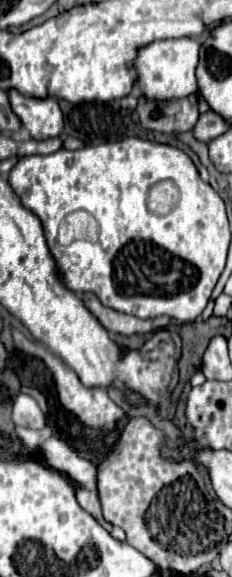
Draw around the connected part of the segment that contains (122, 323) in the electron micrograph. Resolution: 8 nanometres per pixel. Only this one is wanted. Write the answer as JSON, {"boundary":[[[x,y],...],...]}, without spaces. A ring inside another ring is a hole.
{"boundary":[[[85,293],[83,301],[87,305],[87,309],[99,319],[99,323],[111,331],[111,333],[121,333],[121,335],[145,335],[145,333],[153,333],[157,329],[165,329],[171,325],[169,317],[157,317],[155,321],[143,321],[125,313],[119,313],[111,307],[105,307],[93,293]]]}

